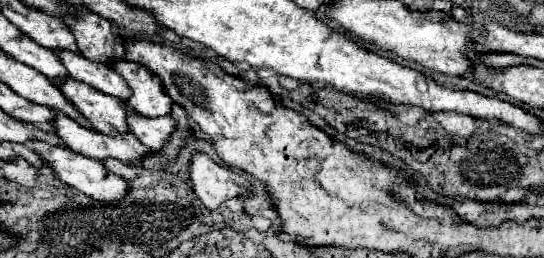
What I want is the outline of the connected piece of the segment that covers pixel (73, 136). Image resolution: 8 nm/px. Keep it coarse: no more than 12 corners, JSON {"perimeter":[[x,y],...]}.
{"perimeter":[[67,120],[55,130],[73,152],[121,162],[153,154],[133,134],[105,136]]}

